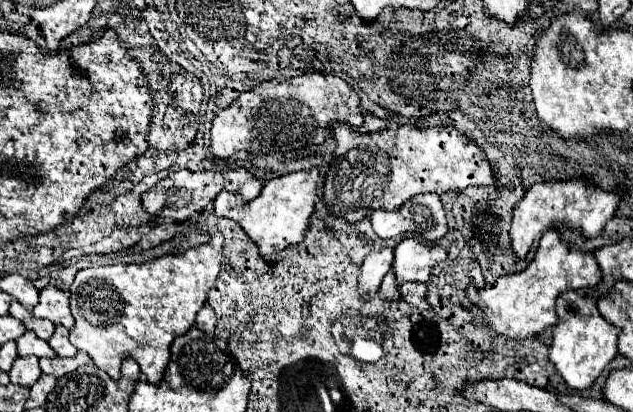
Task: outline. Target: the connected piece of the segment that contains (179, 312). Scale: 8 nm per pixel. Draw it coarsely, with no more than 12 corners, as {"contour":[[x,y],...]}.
{"contour":[[223,235],[81,269],[71,343],[159,383],[221,269]]}

